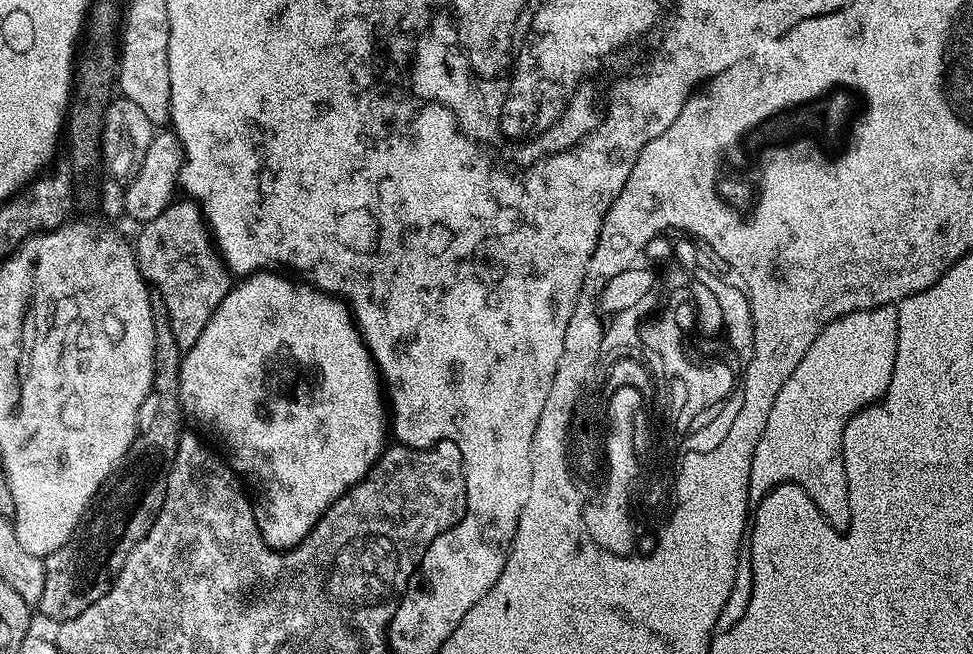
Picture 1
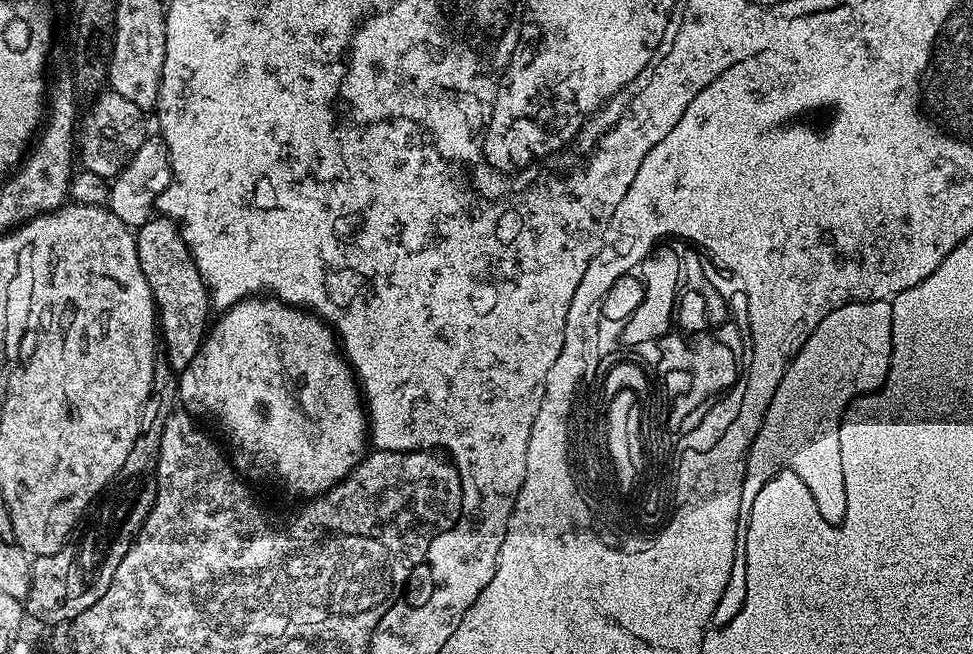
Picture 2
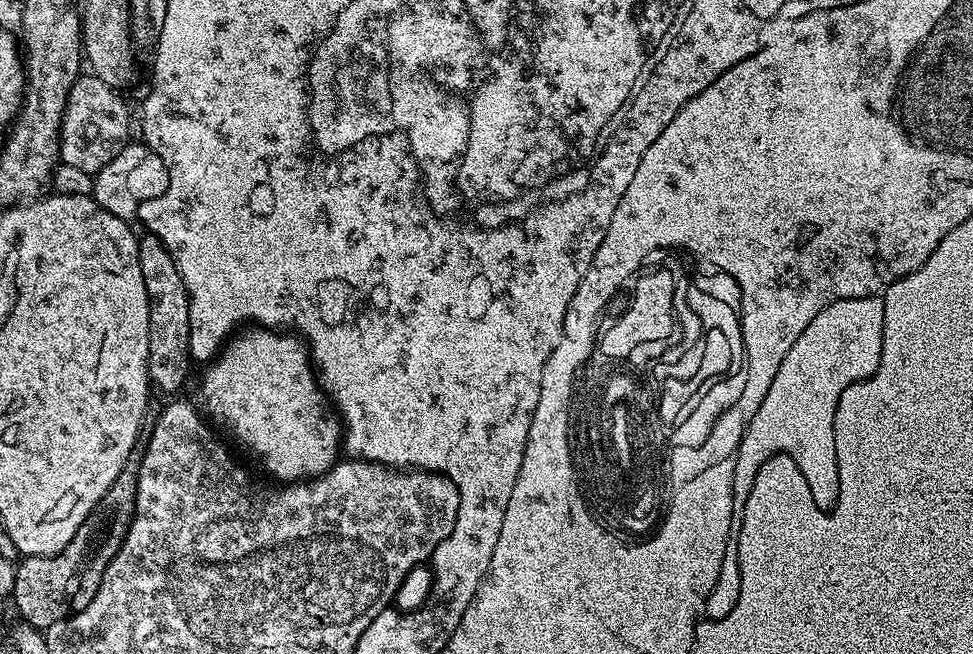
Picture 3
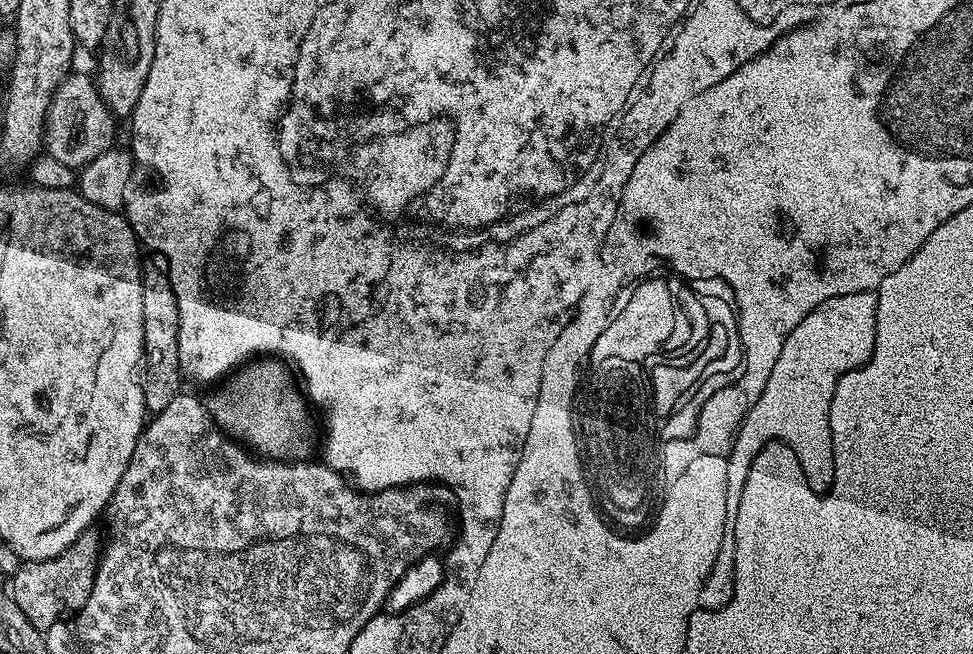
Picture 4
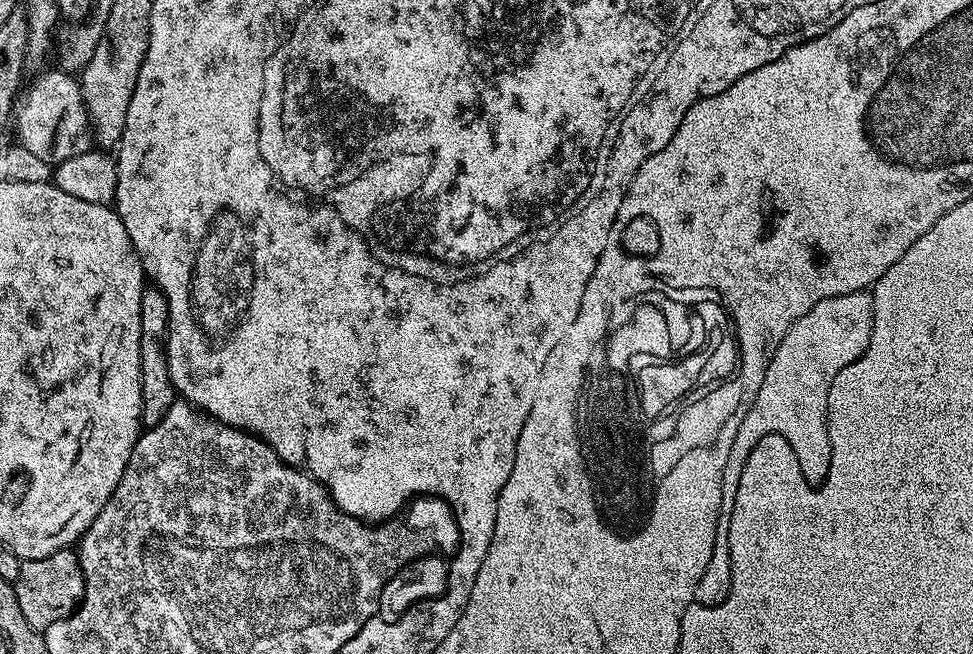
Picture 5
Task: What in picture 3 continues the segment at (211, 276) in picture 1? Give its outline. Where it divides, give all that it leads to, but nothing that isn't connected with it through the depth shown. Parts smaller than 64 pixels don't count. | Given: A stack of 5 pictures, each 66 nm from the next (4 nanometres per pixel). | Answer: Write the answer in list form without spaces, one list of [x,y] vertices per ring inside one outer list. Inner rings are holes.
[[[145,235],[140,240],[140,265],[142,278],[148,291],[148,378],[153,389],[160,392],[176,392],[188,376],[190,353],[188,335],[190,334],[190,309],[188,291],[180,281],[180,272],[170,253],[164,250],[159,238]]]

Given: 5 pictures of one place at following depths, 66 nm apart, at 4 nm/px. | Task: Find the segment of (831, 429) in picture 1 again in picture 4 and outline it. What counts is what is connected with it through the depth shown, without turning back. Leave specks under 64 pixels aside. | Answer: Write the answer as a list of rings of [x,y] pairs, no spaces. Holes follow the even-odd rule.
[[[875,291],[859,292],[858,294],[842,294],[838,298],[830,298],[826,302],[822,302],[814,310],[810,310],[810,314],[806,314],[806,318],[802,318],[802,322],[798,322],[798,326],[794,326],[794,330],[790,330],[790,334],[786,338],[786,342],[782,346],[782,354],[778,354],[778,362],[774,362],[774,370],[770,370],[770,378],[766,382],[766,390],[762,390],[762,394],[758,398],[758,402],[754,402],[754,406],[750,406],[750,410],[744,415],[744,421],[740,423],[740,429],[748,436],[758,436],[758,440],[766,441],[766,436],[774,434],[772,440],[775,445],[783,446],[788,440],[788,436],[784,436],[788,430],[802,430],[808,432],[812,438],[814,436],[824,436],[826,438],[826,424],[832,421],[832,411],[830,410],[830,402],[834,402],[834,390],[838,390],[838,382],[846,373],[855,368],[861,368],[865,362],[874,354],[874,334],[876,333],[876,311],[878,310],[878,298]]]

